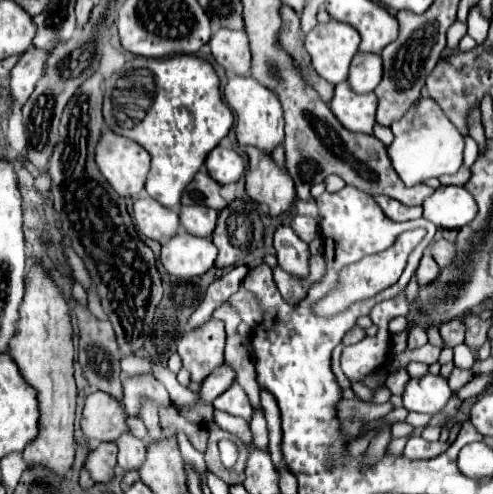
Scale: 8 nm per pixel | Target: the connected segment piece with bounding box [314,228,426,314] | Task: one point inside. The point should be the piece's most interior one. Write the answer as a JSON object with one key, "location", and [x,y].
{"location":[360,281]}

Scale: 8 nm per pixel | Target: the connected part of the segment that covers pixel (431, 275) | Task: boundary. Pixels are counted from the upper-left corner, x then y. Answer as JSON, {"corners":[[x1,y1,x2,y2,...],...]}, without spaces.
{"corners":[[426,250,426,252,424,252,424,256,422,256,422,260,420,260,420,266,418,266,418,270,416,270,418,286,426,286,426,284,432,284,432,282,438,278,438,272,440,272,438,264,434,262,432,254]]}

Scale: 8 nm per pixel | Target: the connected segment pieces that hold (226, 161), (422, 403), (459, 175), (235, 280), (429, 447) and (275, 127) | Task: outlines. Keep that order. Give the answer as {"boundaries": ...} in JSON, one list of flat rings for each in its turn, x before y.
{"boundaries":[[[216,146,206,158,206,168,218,184,238,182,238,178,244,174,244,158,232,148]],[[426,374,406,384,402,400,404,400,406,410,434,416,446,408,452,394,454,392,450,390,446,378,442,378,440,374,438,376]],[[462,166,454,176,442,176,440,184,454,184,454,186,464,186,470,178,470,170,466,166]],[[236,266,236,268,232,268,228,274,224,274,222,278,214,280,214,282,208,286,208,290,206,290,204,300,200,302,200,306,196,308,196,312,190,316,188,326,190,326,190,328,198,328,198,326,202,326,202,322,210,320,210,318,212,318,212,312,214,312,218,306,222,306,234,292,238,292,238,288,240,288,240,284,242,284,246,272,248,272,246,266]],[[412,436,404,448,408,460,428,460,440,456,448,448,448,442,426,442,420,436]],[[232,76,224,88,224,100,236,112,236,138,240,146,256,146,270,154,284,140,282,104,272,90,264,88,252,76]]]}

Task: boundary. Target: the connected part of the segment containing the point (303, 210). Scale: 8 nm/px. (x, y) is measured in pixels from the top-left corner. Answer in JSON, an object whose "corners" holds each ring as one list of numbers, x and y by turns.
{"corners":[[310,198,310,200,296,200,296,212,298,214,304,214,304,216,312,216,312,218,316,218,318,216,318,208,316,208,316,202,314,202,314,198]]}

